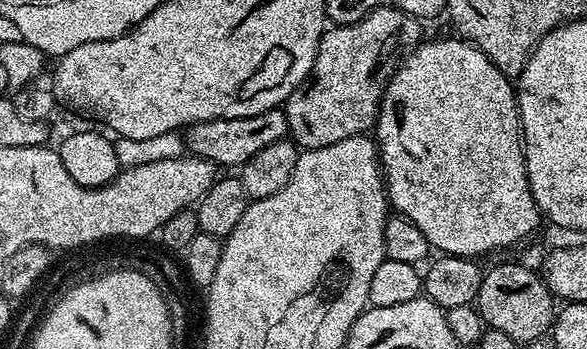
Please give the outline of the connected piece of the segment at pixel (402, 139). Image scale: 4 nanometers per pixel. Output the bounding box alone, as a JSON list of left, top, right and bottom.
[373,38,541,257]

